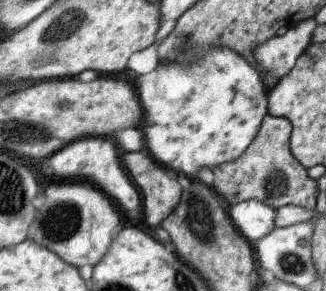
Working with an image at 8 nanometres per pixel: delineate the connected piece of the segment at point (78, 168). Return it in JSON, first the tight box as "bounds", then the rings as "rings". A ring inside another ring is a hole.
{"bounds":[48,136,140,210],"rings":[[[113,136],[86,137],[86,140],[76,140],[55,152],[54,156],[50,156],[48,166],[60,178],[68,178],[70,174],[70,178],[84,178],[94,182],[96,186],[100,186],[98,190],[104,190],[106,194],[112,196],[112,199],[116,198],[120,206],[124,206],[126,210],[134,210],[140,206],[140,193],[132,186],[128,174],[122,170],[124,164],[118,158],[116,142],[112,142],[110,138],[115,140]]]}

